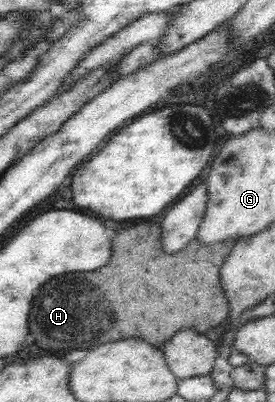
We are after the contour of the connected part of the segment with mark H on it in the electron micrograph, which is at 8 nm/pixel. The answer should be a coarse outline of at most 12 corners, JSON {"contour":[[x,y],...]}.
{"contour":[[113,231],[93,273],[41,285],[41,349],[159,345],[228,317],[219,269],[239,239],[161,251]]}

